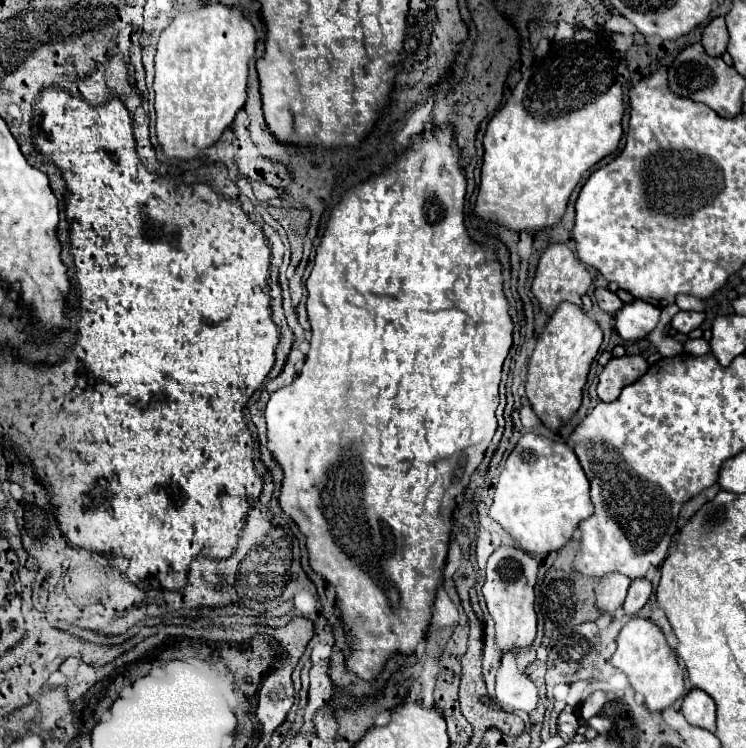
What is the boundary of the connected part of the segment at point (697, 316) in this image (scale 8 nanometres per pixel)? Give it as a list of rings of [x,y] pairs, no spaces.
[[[680,310],[674,318],[672,318],[672,328],[682,332],[682,334],[688,334],[690,330],[698,328],[700,324],[704,322],[704,312],[684,312]]]

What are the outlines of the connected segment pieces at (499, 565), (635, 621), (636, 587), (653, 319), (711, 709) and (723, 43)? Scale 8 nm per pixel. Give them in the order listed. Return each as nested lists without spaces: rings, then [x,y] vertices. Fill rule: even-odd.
[[[498,546],[488,560],[486,582],[482,586],[482,592],[488,604],[488,612],[496,622],[496,642],[502,654],[530,646],[536,636],[536,612],[534,612],[536,576],[538,576],[538,562],[520,548]],[[524,612],[528,612],[526,620]]]
[[[632,618],[618,634],[618,648],[612,656],[612,664],[620,668],[628,678],[632,688],[644,696],[650,710],[660,712],[672,706],[684,694],[682,670],[678,666],[674,650],[668,646],[664,632],[648,618]]]
[[[638,578],[632,582],[626,602],[624,602],[624,612],[626,614],[636,614],[648,600],[648,596],[652,594],[652,582],[646,578]]]
[[[634,300],[630,304],[624,304],[614,316],[616,332],[624,340],[640,340],[656,328],[658,318],[660,318],[660,308],[642,300]]]
[[[698,688],[690,690],[684,696],[680,712],[690,724],[702,726],[710,732],[716,730],[716,706],[714,706],[714,700],[704,690],[698,690]]]
[[[718,16],[706,24],[706,28],[702,32],[702,46],[704,46],[706,54],[710,54],[710,56],[722,56],[726,52],[728,30],[726,30],[726,22],[722,16]]]

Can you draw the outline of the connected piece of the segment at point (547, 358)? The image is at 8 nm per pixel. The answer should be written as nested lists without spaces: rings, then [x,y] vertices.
[[[562,302],[550,316],[544,334],[538,338],[534,354],[528,364],[526,396],[532,410],[550,430],[558,430],[566,424],[582,404],[582,388],[586,384],[590,364],[594,362],[602,344],[600,326],[582,312],[580,306]]]

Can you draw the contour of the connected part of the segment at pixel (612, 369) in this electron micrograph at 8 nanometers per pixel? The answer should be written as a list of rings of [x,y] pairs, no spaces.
[[[622,356],[622,358],[612,358],[598,382],[598,396],[604,402],[612,402],[620,396],[622,388],[636,382],[640,376],[644,376],[648,370],[648,362],[642,356]]]

